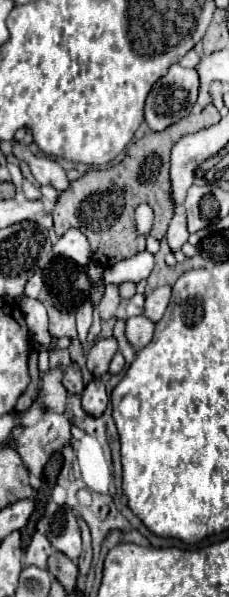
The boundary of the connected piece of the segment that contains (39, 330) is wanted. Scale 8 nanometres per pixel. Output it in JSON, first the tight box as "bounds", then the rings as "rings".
{"bounds":[17,295,51,377],"rings":[[[25,295],[17,303],[27,319],[27,327],[31,329],[33,339],[39,343],[39,373],[43,377],[49,371],[49,345],[51,345],[51,335],[47,331],[47,311],[41,301]]]}

